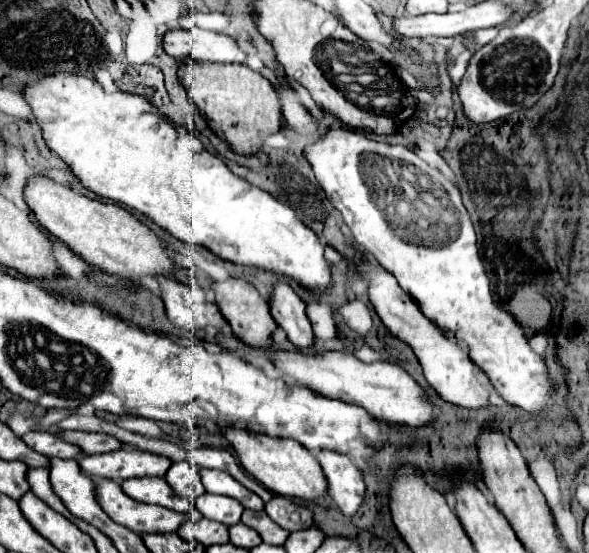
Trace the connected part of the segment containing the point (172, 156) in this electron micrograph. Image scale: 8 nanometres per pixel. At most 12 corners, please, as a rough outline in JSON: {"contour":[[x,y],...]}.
{"contour":[[21,95],[83,187],[221,259],[329,285],[317,235],[145,97]]}

